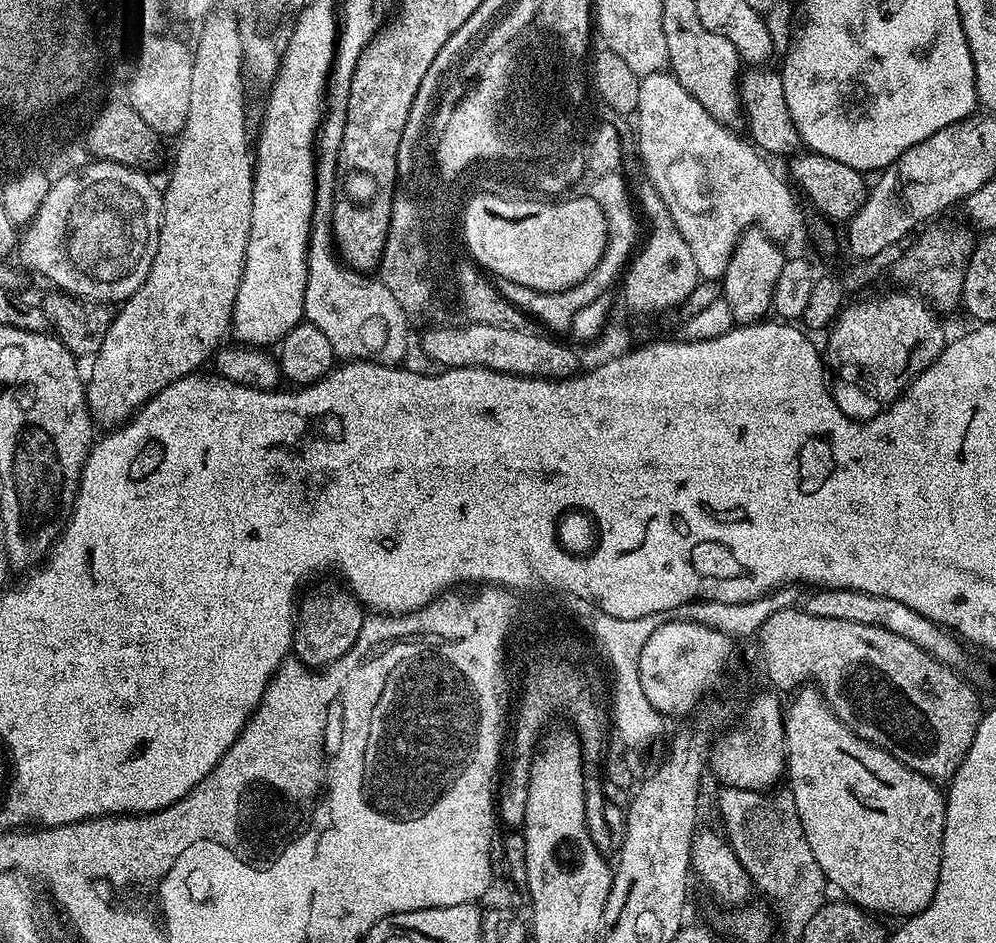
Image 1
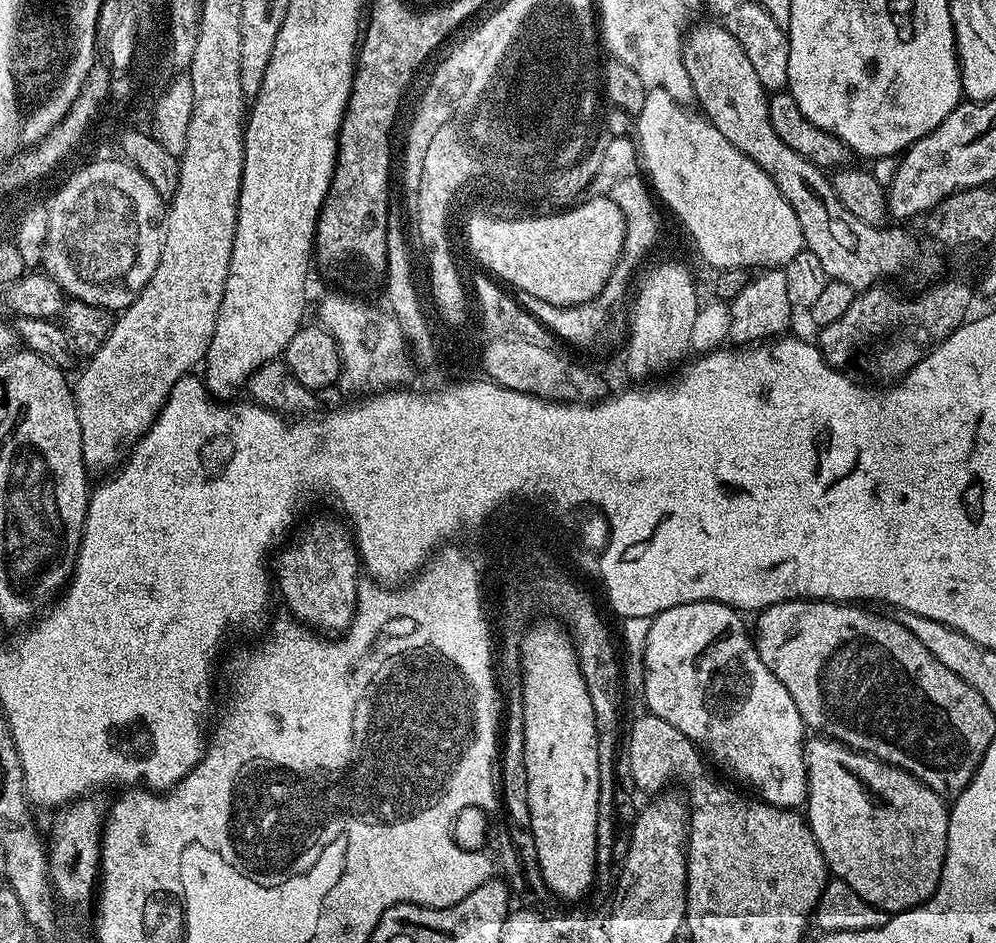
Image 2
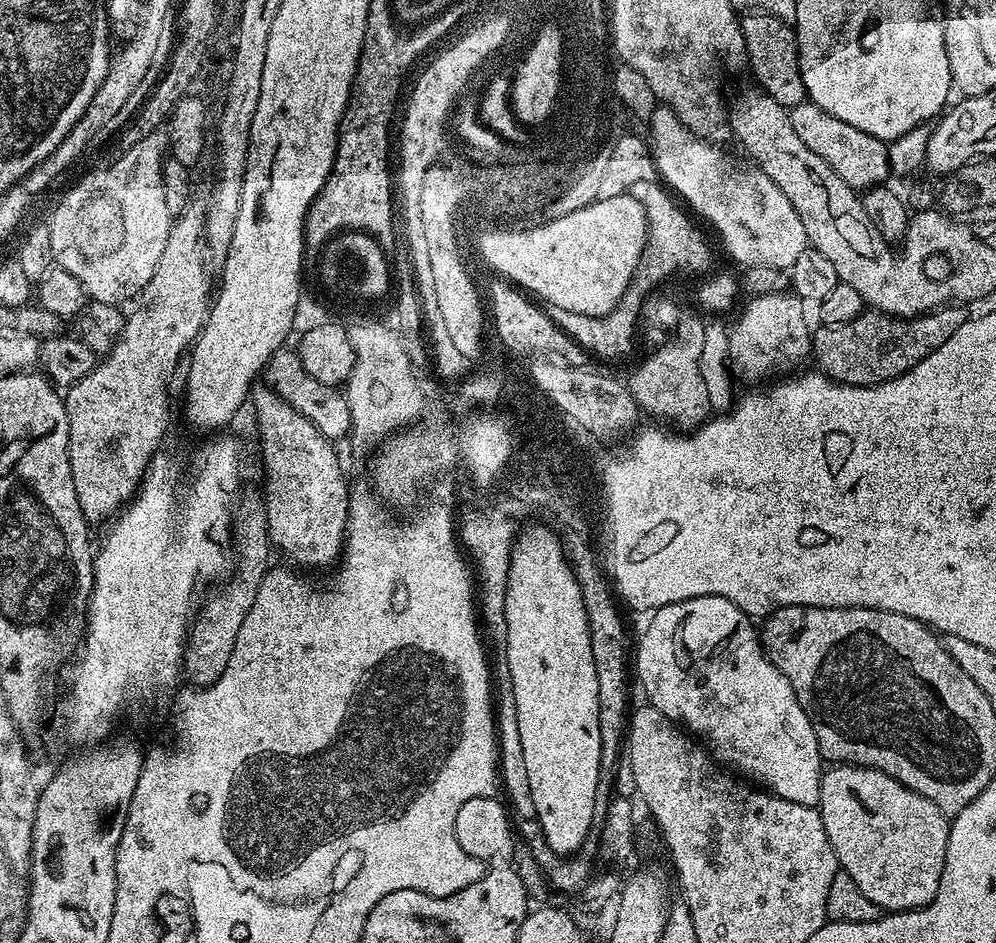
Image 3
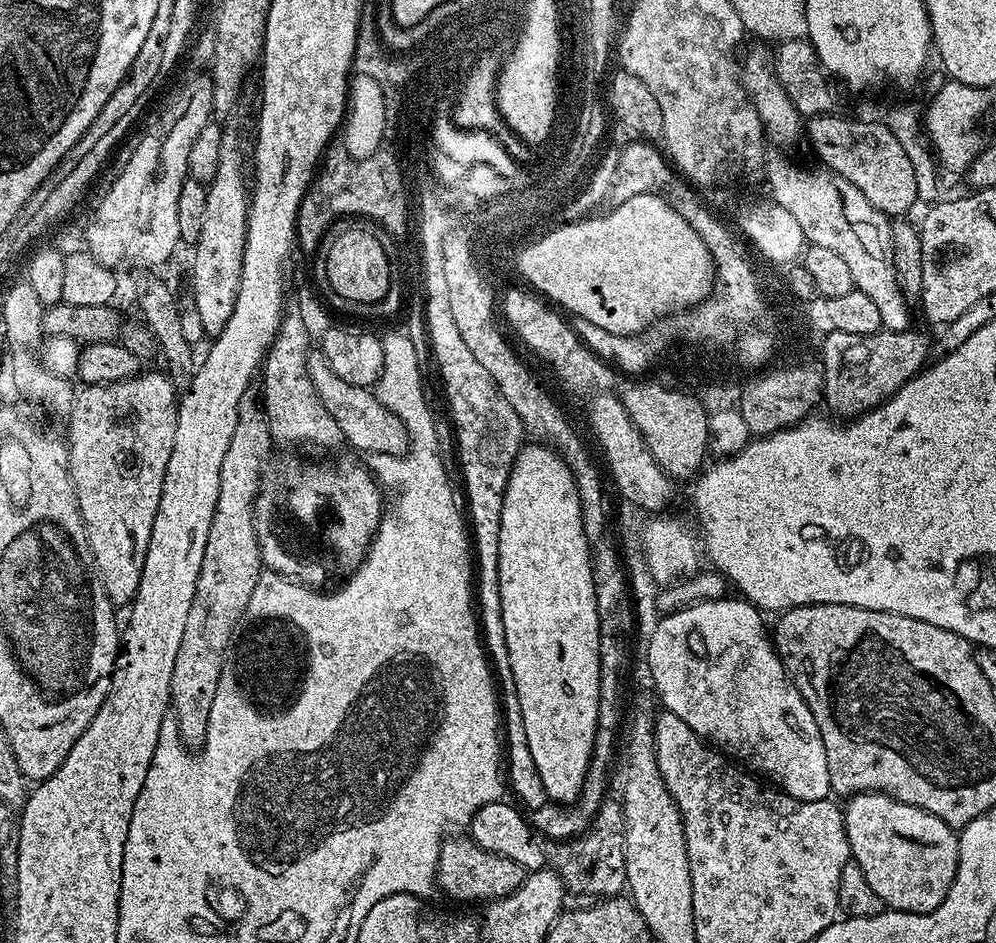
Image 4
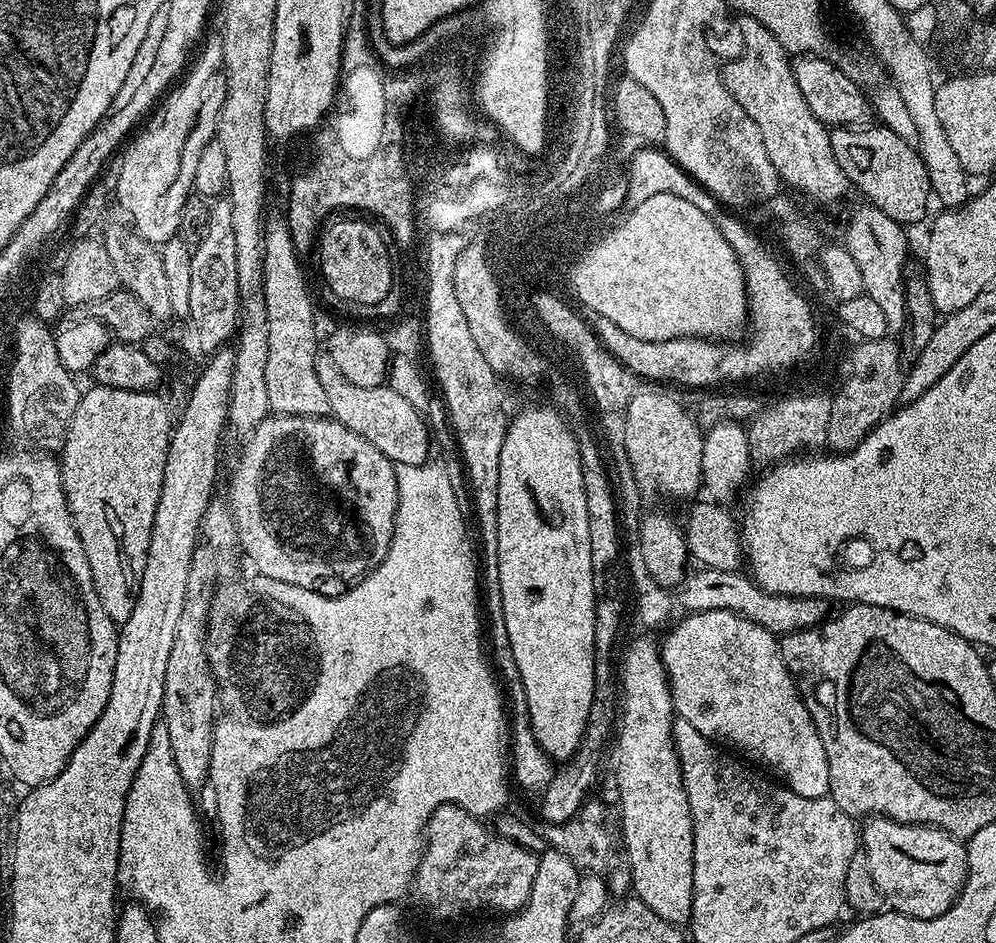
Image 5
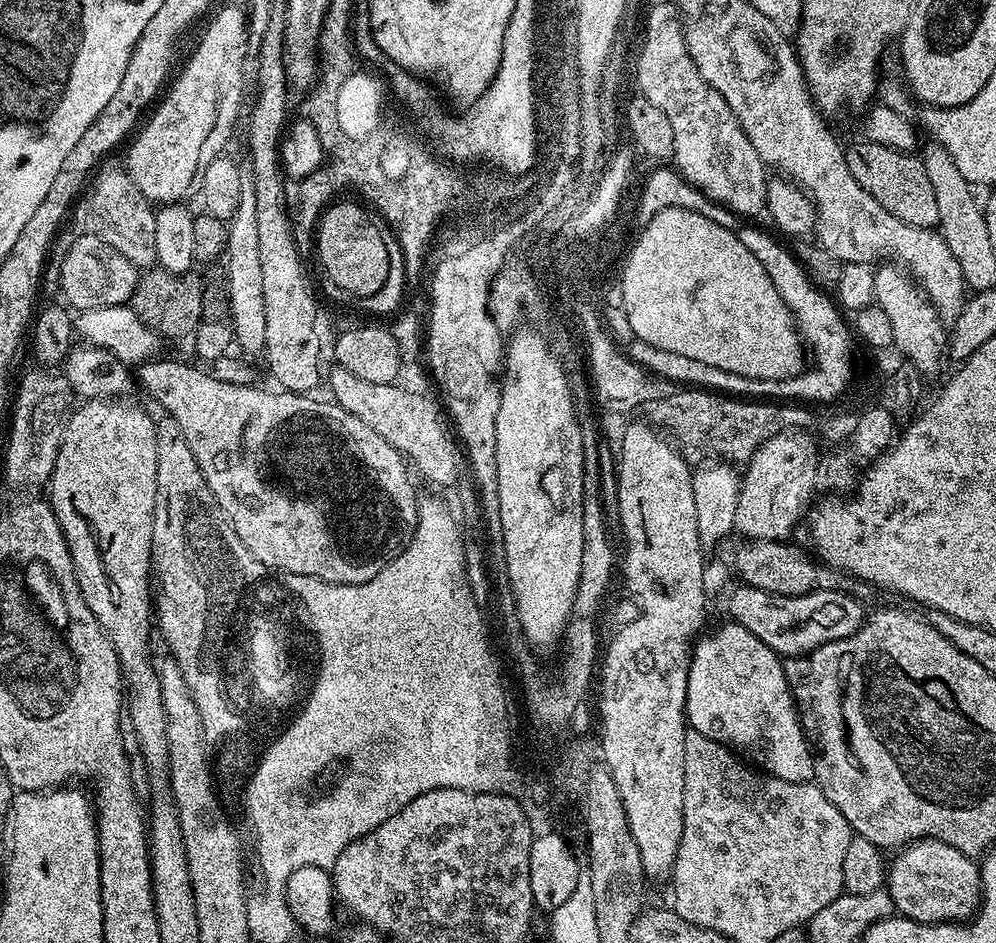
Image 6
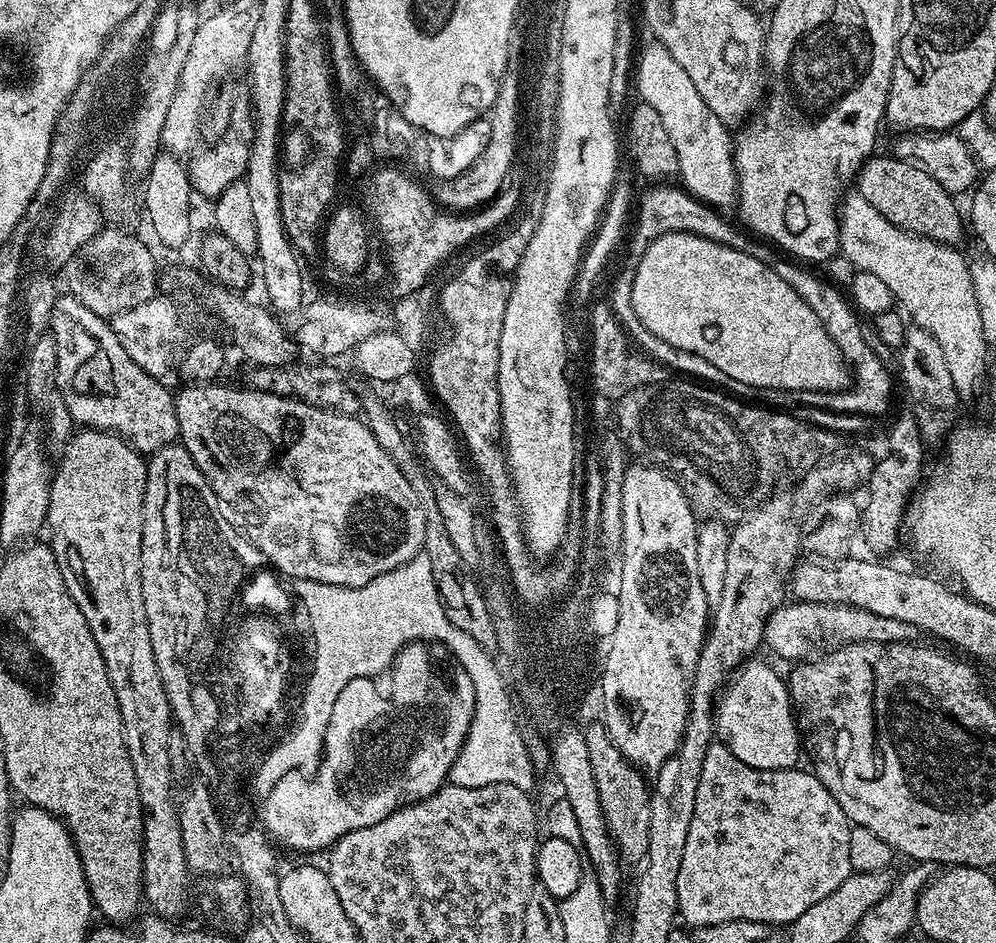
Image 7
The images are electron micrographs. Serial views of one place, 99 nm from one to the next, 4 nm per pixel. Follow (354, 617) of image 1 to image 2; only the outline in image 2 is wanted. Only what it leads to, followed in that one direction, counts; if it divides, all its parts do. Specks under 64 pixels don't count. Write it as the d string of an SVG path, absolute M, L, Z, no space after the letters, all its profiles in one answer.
M320 520L310 525L304 537L280 556L280 588L293 612L289 613L299 623L324 634L343 633L356 612L358 553L349 529L341 524Z

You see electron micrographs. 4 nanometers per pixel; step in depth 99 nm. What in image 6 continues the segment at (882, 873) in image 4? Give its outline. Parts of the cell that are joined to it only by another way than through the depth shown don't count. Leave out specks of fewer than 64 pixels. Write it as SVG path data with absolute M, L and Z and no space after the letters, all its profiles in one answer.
M917 840L901 847L895 856L896 861L893 864L891 861L886 872L886 890L892 895L896 912L905 920L916 920L920 924L954 924L967 922L979 912L980 864L973 857L962 854L962 850L954 850L954 846L941 840Z

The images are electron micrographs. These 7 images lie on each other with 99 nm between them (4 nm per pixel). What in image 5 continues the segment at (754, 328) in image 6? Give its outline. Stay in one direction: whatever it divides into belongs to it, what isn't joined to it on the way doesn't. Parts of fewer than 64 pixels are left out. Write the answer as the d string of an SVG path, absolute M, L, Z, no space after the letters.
M654 194L654 198L646 198L646 202L634 208L631 219L620 228L619 234L581 261L575 270L574 290L580 292L580 304L597 312L601 321L646 342L687 336L724 342L750 320L744 271L736 252L730 250L730 242L722 238L718 226L698 206L672 194Z

